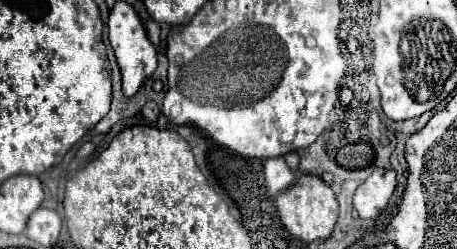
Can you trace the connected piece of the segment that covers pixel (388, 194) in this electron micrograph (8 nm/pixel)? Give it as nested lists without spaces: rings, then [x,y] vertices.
[[[374,170],[356,190],[354,208],[362,220],[376,220],[396,190],[394,170]]]

